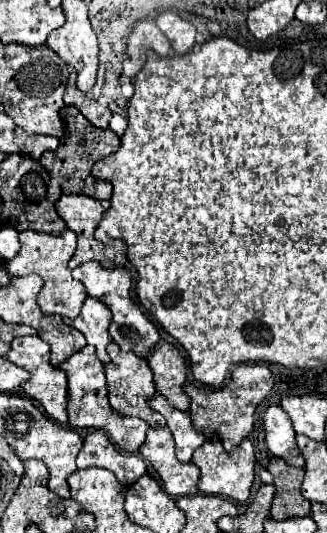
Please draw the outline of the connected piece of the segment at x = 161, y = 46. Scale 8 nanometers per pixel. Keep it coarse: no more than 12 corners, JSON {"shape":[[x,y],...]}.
{"shape":[[153,21],[129,35],[123,73],[133,79],[153,49],[167,57],[171,45]]}

